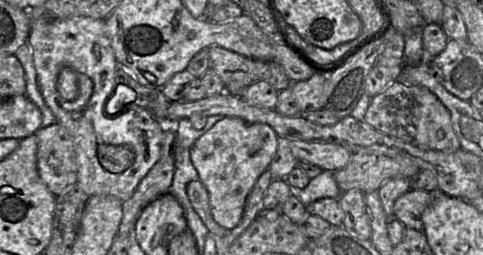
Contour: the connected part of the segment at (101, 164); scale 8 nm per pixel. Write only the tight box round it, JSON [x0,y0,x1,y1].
[28,17,164,202]

